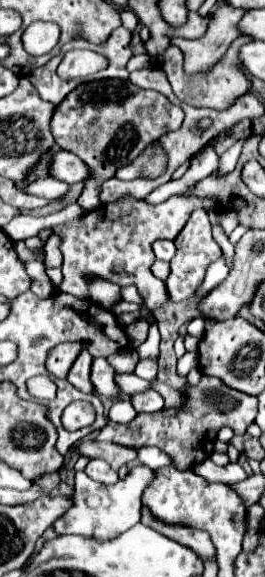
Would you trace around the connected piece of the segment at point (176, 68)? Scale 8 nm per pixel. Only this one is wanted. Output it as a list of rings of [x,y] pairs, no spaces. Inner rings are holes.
[[[237,38],[231,42],[227,54],[217,62],[217,66],[211,72],[203,72],[203,74],[185,74],[183,72],[183,54],[177,46],[169,46],[159,58],[159,66],[165,70],[173,92],[179,100],[187,102],[189,106],[197,106],[197,108],[213,108],[213,110],[227,110],[237,98],[239,94],[245,94],[249,90],[249,80],[245,70],[241,70],[241,66],[237,66],[237,50],[245,44],[245,38]]]

